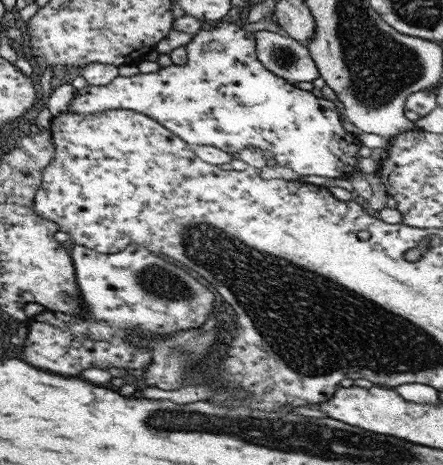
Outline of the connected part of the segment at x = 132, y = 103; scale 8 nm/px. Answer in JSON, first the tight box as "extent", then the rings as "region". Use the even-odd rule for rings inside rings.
{"extent":[67,18,360,178],"region":[[[231,18],[223,19],[214,22],[212,29],[204,30],[200,29],[197,33],[191,36],[190,41],[184,45],[184,50],[186,52],[186,62],[184,65],[168,65],[166,67],[160,67],[155,72],[150,73],[138,73],[132,76],[116,76],[108,84],[102,86],[92,86],[85,85],[83,88],[76,89],[74,91],[74,96],[70,100],[67,110],[74,113],[80,113],[83,115],[89,115],[92,113],[98,113],[100,111],[105,111],[108,109],[126,109],[127,111],[134,111],[140,114],[150,117],[152,120],[161,124],[164,128],[167,128],[170,132],[173,132],[178,138],[187,142],[191,146],[214,146],[214,148],[219,148],[220,150],[234,154],[244,147],[256,147],[262,150],[270,150],[273,154],[274,160],[278,166],[286,166],[302,176],[324,176],[324,178],[348,178],[352,173],[358,170],[358,149],[360,143],[358,142],[356,136],[352,133],[346,132],[342,128],[342,117],[338,113],[338,109],[334,106],[333,102],[325,99],[324,97],[317,98],[312,92],[304,91],[298,89],[293,84],[286,82],[283,78],[279,76],[274,76],[272,72],[268,72],[258,59],[256,58],[255,52],[255,40],[253,33],[246,30],[241,23]],[[210,42],[210,48],[208,50],[202,50],[204,44]]]}

